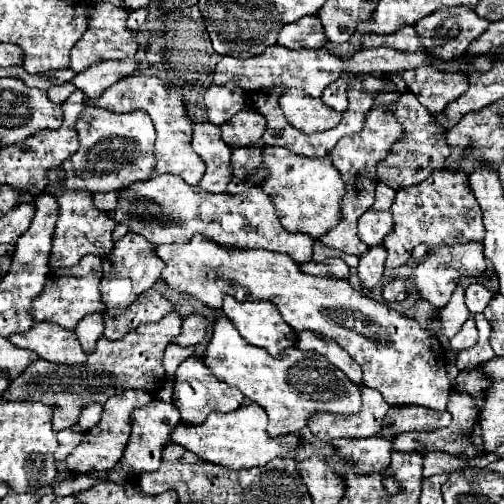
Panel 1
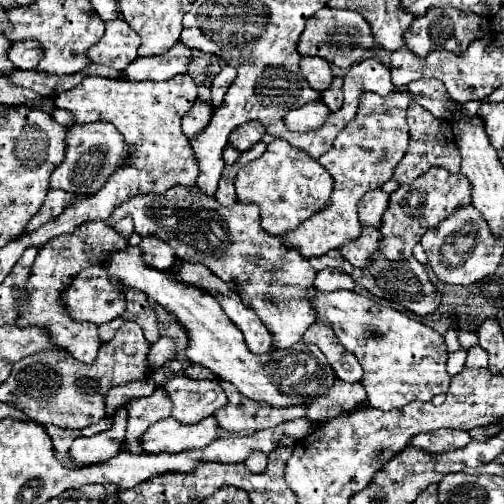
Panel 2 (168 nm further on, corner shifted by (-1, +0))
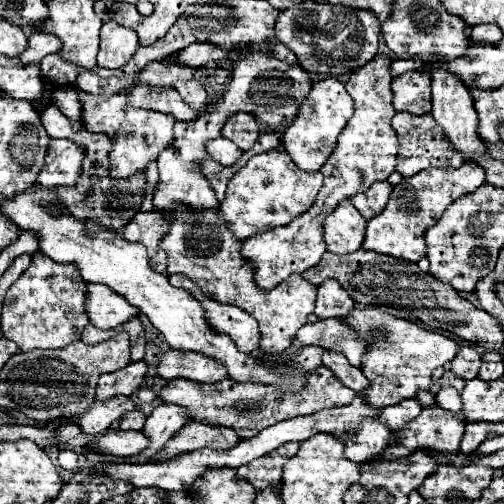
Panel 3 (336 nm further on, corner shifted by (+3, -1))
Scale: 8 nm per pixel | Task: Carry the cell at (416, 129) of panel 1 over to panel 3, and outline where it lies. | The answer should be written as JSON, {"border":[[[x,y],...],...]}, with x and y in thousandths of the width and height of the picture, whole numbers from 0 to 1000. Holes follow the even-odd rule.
{"border":[[[786,222],[778,250],[782,250],[782,258],[790,266],[790,282],[794,282],[786,337],[802,353],[821,349],[845,333],[913,333],[917,329],[917,310],[909,310],[909,302],[901,302],[893,294],[893,286],[885,286],[885,274],[877,270],[877,254],[869,254],[869,246],[861,246],[861,234],[853,226],[821,230],[813,222]]]}

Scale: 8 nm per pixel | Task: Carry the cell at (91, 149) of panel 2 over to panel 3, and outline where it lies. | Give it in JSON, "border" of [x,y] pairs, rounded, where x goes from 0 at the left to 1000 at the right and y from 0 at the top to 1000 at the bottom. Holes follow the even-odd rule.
{"border":[[[131,274],[99,278],[91,325],[75,345],[75,365],[83,373],[147,369],[163,349],[167,310],[171,310],[171,298],[143,278],[131,278]]]}

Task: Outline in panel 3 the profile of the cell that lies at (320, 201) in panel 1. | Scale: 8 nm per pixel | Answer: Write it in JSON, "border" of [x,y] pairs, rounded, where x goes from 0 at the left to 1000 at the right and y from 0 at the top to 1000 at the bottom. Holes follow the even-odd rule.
{"border":[[[552,286],[532,302],[500,310],[488,329],[456,353],[448,393],[437,401],[437,421],[464,468],[488,476],[492,468],[524,464],[548,448],[567,448],[587,429],[603,425],[623,405],[639,361],[643,353],[635,341],[595,337],[567,294]]]}

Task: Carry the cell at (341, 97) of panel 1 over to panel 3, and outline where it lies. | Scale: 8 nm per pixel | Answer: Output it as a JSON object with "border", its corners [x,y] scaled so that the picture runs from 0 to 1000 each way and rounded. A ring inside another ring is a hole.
{"border":[[[647,155],[623,167],[619,183],[615,183],[615,198],[607,198],[607,206],[599,206],[595,214],[595,238],[603,246],[579,246],[567,262],[563,262],[563,290],[567,302],[575,306],[575,313],[587,321],[591,333],[599,337],[635,337],[635,329],[647,321],[651,306],[663,298],[667,274],[679,262],[679,254],[687,250],[687,242],[694,238],[702,222],[702,198],[698,190],[687,183],[683,167],[671,163],[667,155]]]}

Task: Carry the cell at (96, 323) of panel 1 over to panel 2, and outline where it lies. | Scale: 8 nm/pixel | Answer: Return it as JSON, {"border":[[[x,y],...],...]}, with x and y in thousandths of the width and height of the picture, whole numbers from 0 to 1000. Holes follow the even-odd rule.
{"border":[[[206,438],[167,442],[143,466],[119,466],[119,470],[107,470],[99,482],[91,482],[67,514],[60,554],[52,562],[52,589],[40,601],[32,649],[91,653],[107,685],[115,685],[119,692],[131,692],[139,704],[147,704],[163,720],[183,720],[202,685],[194,673],[194,649],[175,637],[155,641],[139,633],[139,625],[131,625],[131,609],[115,601],[115,585],[123,585],[123,569],[131,569],[131,562],[147,554],[147,546],[155,546],[163,534],[179,526],[198,526],[210,514],[210,506],[218,506],[222,494],[238,494],[238,490],[254,490],[254,478],[242,474],[242,466],[234,466]]]}

